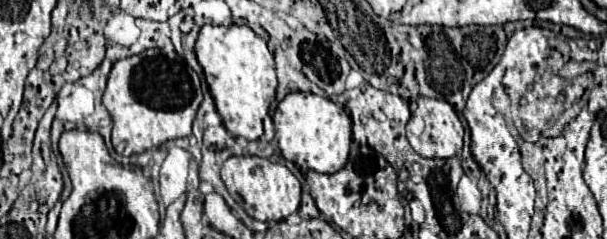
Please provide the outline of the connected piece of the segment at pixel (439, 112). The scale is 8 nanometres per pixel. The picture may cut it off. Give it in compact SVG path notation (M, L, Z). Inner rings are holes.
M418 98L418 108L414 110L408 126L406 126L406 136L410 146L424 158L450 158L456 156L458 150L462 150L462 136L464 136L464 128L460 118L456 116L454 108L446 102L446 100L436 100L436 98ZM422 124L422 132L420 130Z

